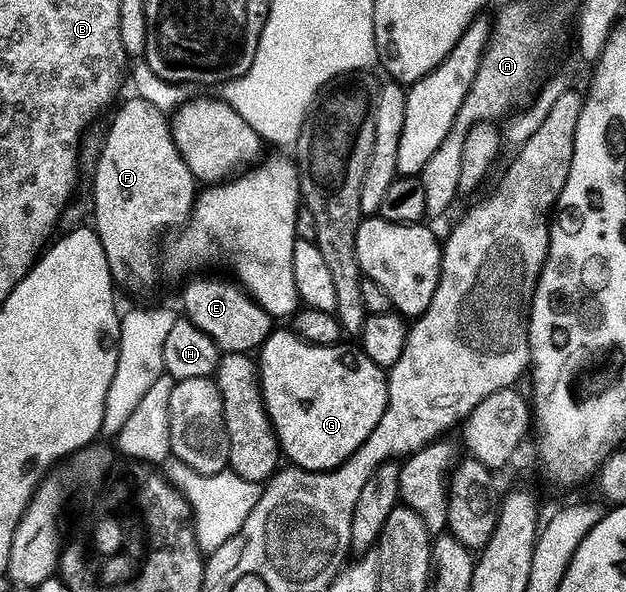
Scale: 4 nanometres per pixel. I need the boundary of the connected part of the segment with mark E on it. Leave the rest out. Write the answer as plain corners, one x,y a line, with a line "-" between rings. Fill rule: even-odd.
201,273
185,287
181,295
181,303
185,306
184,318
203,329
211,341
223,353
230,351
243,351
253,353
267,341
267,337
275,330
275,320
272,315
261,308
249,295
249,292
240,283
232,278
220,279
217,275

